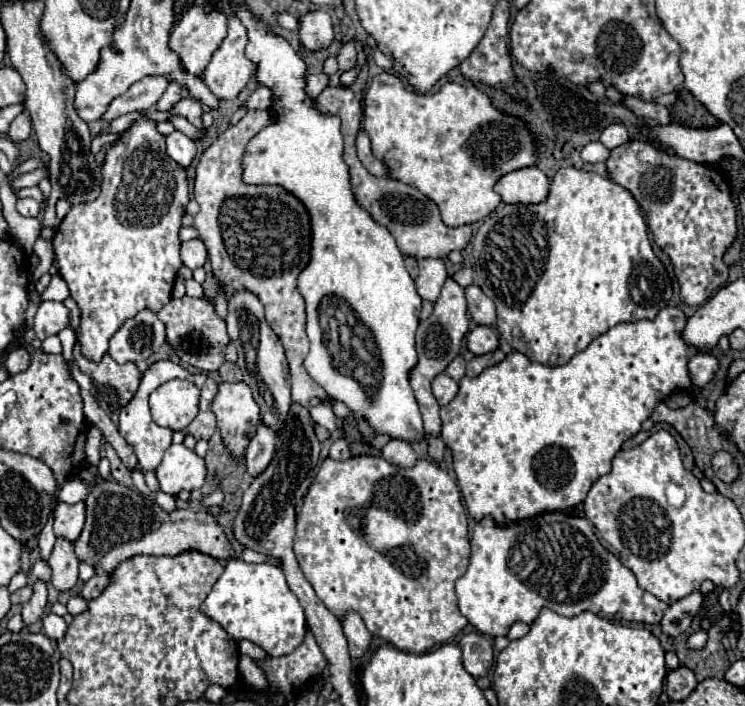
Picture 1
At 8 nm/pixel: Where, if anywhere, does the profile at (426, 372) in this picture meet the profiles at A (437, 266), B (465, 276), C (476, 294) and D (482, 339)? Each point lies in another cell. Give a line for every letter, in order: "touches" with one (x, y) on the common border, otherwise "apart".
A: touches (441, 290)
B: touches (457, 282)
C: touches (467, 307)
D: touches (464, 337)

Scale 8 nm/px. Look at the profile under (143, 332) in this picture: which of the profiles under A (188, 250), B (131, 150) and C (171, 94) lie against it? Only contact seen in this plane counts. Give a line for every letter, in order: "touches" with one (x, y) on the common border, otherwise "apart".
A: apart
B: touches (127, 319)
C: apart

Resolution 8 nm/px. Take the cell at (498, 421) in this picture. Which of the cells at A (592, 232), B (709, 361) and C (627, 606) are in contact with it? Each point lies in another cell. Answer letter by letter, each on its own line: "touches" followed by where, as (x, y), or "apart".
A: touches (589, 344)
B: touches (689, 372)
C: touches (520, 520)

